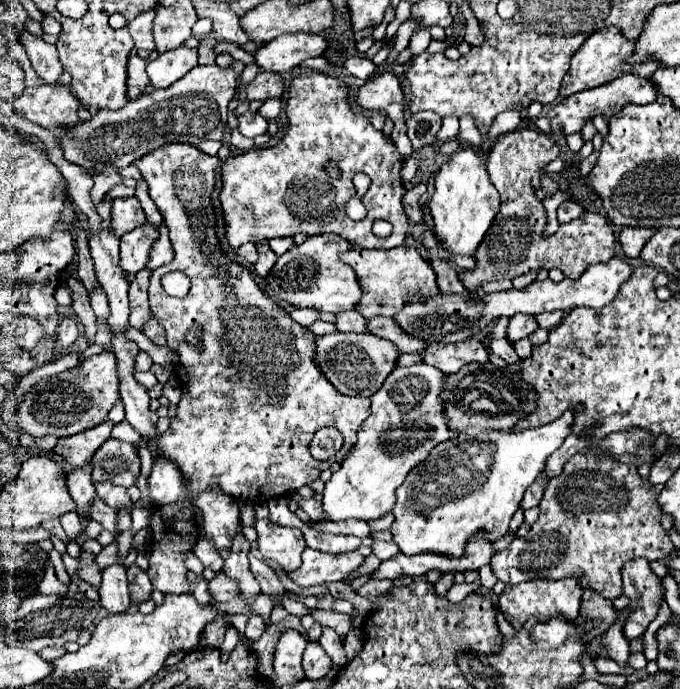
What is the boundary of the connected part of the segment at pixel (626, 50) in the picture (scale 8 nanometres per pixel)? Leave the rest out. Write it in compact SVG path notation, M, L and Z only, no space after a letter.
M606 27L606 29L600 29L596 33L592 33L584 45L574 53L572 57L572 67L570 71L566 73L566 77L562 79L562 87L560 87L560 95L562 97L568 97L568 95L574 95L578 91L584 91L584 89L592 89L592 87L598 87L602 83L608 83L612 79L616 79L620 73L638 73L642 77L648 77L652 75L652 71L656 71L660 67L660 63L656 59L646 59L644 63L636 63L636 65L628 65L626 59L632 55L636 47L636 41L632 39L624 39L624 35L620 35L620 31L616 31L614 27Z

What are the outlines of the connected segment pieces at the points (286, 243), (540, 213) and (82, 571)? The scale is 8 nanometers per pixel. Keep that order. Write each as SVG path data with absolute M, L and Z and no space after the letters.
M284 237L284 239L270 239L268 245L272 247L272 251L274 251L276 255L282 255L282 253L286 253L294 243L292 243L292 237Z
M530 127L510 131L494 141L488 153L488 173L498 193L504 193L504 205L492 221L488 235L484 235L480 247L476 249L476 267L458 273L468 291L476 293L476 289L486 281L516 279L538 269L560 269L568 279L578 279L588 265L606 263L610 257L614 257L616 233L612 229L612 223L606 221L606 217L600 213L584 211L578 219L562 223L554 235L544 235L546 211L544 203L536 197L532 177L550 161L554 161L558 153L558 143L554 143L542 131Z
M80 551L78 555L78 575L80 579L84 579L88 585L92 585L92 589L98 591L98 583L102 579L102 569L96 563L96 555L90 551Z

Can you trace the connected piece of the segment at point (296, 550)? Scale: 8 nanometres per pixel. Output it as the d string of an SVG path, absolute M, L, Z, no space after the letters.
M256 519L254 529L258 531L258 549L266 559L282 565L286 573L300 567L300 555L306 549L300 529L280 527L270 519Z

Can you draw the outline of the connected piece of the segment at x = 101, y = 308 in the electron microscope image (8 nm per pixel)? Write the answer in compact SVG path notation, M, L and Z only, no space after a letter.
M96 289L96 291L90 295L90 303L92 303L92 309L94 309L96 317L106 321L106 317L108 317L108 299L106 299L106 295L104 295L102 289Z

